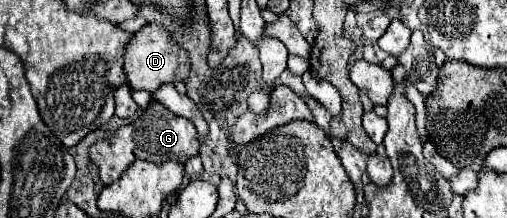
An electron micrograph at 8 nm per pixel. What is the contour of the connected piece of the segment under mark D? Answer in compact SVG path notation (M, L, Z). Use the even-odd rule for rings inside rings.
M153 23L143 25L137 33L133 33L131 43L125 47L125 63L123 63L127 85L131 91L149 91L153 93L161 83L173 83L183 81L189 77L189 55L171 41L169 33Z

